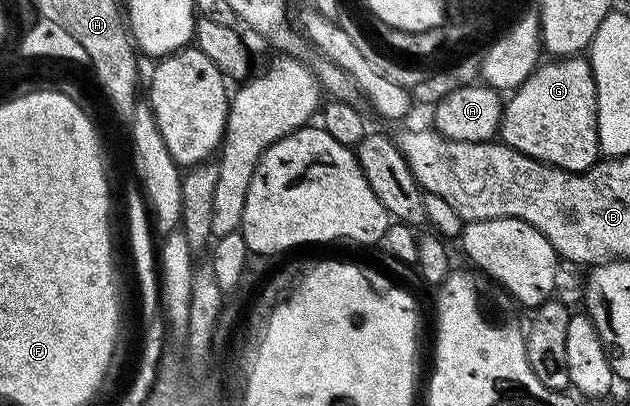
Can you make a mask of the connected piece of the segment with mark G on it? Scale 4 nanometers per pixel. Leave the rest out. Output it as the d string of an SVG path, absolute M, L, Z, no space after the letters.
M560 56L536 67L527 80L504 102L504 114L500 118L499 141L539 162L562 168L566 172L580 174L601 161L598 140L598 116L596 115L596 81L591 61L584 56Z

